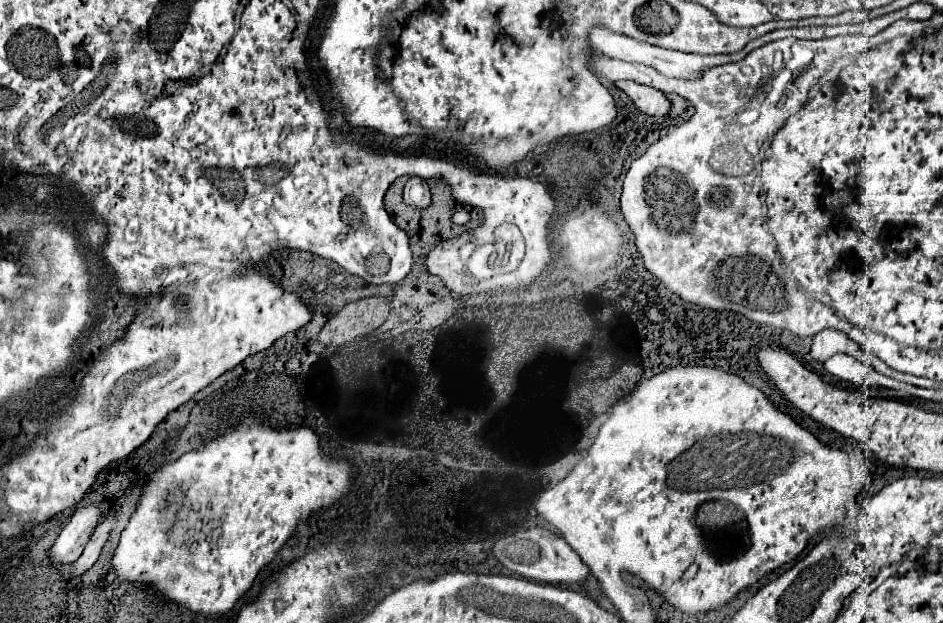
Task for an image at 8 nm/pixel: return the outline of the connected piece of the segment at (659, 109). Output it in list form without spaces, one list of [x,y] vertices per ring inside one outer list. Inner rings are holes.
[[[616,82],[616,86],[620,90],[624,90],[632,102],[636,104],[636,108],[648,116],[666,116],[670,112],[670,102],[668,98],[656,90],[656,88],[650,88],[650,86],[644,86],[644,84],[636,84],[636,82]]]

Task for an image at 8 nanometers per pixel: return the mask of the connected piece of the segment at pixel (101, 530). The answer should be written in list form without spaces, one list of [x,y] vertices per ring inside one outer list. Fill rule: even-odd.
[[[106,518],[102,524],[98,524],[98,528],[96,528],[96,532],[92,534],[90,542],[86,544],[82,556],[72,564],[72,578],[82,576],[82,574],[98,560],[100,550],[102,550],[102,546],[104,546],[104,542],[108,540],[112,526],[114,526],[114,518]]]

